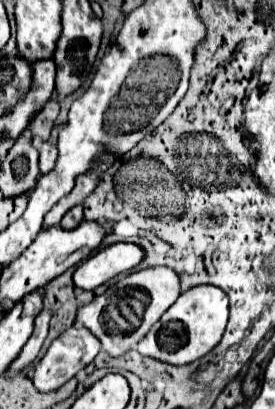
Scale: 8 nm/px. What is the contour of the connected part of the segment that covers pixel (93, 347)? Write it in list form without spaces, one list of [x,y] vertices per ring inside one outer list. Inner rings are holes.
[[[68,328],[64,334],[60,334],[48,348],[48,352],[44,354],[44,358],[36,364],[34,368],[34,376],[32,382],[40,392],[52,392],[56,388],[60,388],[62,384],[66,384],[72,376],[76,376],[80,370],[84,370],[102,350],[100,340],[88,330],[88,328]]]

